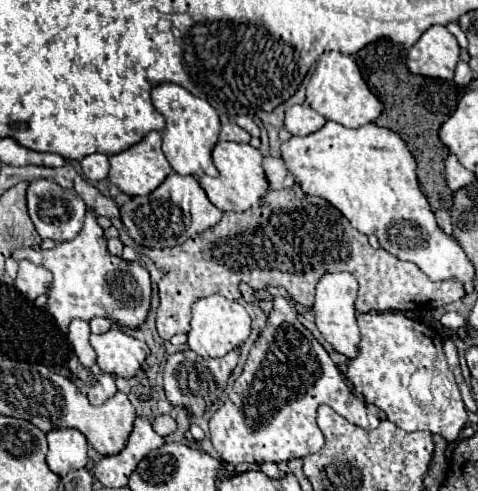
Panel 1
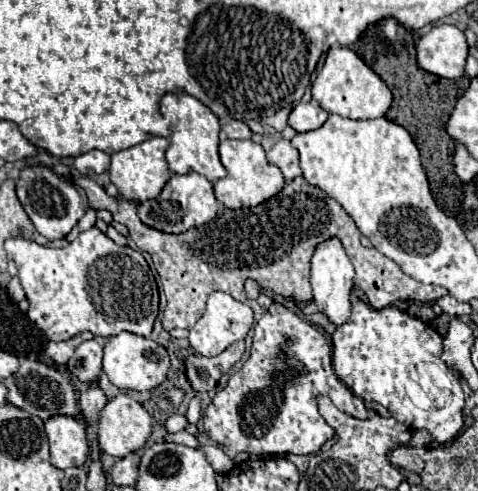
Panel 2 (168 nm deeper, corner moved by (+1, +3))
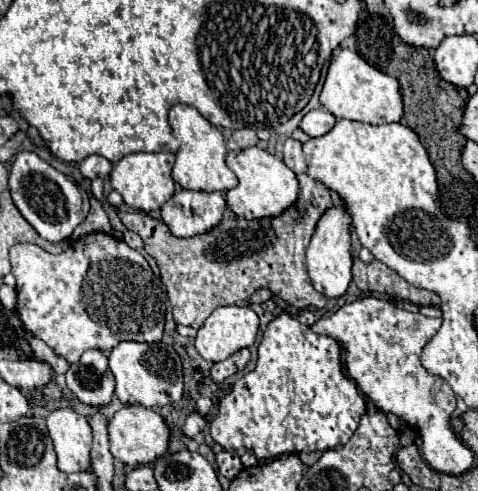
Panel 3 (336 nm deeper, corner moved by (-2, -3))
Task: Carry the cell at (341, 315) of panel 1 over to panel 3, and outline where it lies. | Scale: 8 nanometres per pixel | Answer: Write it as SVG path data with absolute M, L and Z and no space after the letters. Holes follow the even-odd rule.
M331 207L323 213L323 217L317 223L315 235L311 237L311 243L307 247L307 271L313 287L323 293L327 299L339 299L345 295L351 283L351 235L349 235L349 215L341 207Z

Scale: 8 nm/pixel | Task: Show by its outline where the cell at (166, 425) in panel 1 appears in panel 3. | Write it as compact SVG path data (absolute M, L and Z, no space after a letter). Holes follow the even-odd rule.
M191 413L183 423L183 435L195 437L203 427L205 427L205 417L201 417L199 413Z

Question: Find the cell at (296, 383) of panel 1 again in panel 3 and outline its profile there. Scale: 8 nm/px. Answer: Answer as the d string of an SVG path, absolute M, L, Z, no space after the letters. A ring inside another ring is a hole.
M279 313L263 331L257 351L257 365L251 373L235 381L231 393L219 399L219 411L209 421L209 433L223 449L251 451L259 461L293 453L313 453L345 445L355 433L366 404L357 385L343 373L341 347L333 337L313 333L309 325L299 323L287 313Z

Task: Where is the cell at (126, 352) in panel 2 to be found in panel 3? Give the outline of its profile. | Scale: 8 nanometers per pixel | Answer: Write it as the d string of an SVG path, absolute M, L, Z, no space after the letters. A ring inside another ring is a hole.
M123 341L109 353L109 369L115 375L115 395L123 405L157 407L179 401L183 397L181 359L171 345Z

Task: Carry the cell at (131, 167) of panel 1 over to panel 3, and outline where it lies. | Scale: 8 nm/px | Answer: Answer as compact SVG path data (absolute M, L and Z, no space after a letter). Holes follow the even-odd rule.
M131 153L125 155L111 171L111 187L123 197L123 201L139 211L157 211L175 193L175 181L171 179L171 167L175 163L175 153Z

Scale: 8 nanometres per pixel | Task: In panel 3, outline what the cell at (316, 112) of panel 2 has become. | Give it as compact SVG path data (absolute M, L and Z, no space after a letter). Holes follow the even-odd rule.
M319 107L319 109L309 111L309 113L303 117L301 129L303 129L309 137L321 137L321 135L325 135L327 131L333 129L335 121L337 121L337 119L335 119L327 109Z

